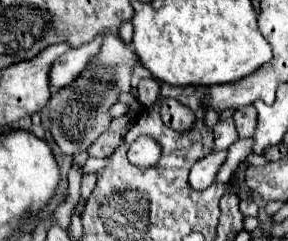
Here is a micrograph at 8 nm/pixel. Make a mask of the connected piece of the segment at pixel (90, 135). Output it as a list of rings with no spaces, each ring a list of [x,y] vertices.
[[[107,32],[99,56],[91,60],[91,66],[87,66],[77,78],[75,84],[69,84],[67,88],[59,88],[49,104],[47,104],[47,120],[49,120],[49,132],[61,152],[75,156],[83,150],[87,150],[103,132],[111,126],[111,114],[109,108],[117,102],[119,94],[131,90],[131,72],[135,64],[139,62],[137,54],[129,44],[125,44],[119,34]]]

